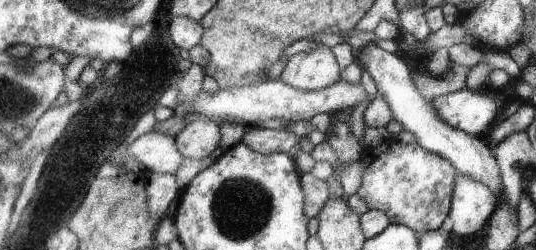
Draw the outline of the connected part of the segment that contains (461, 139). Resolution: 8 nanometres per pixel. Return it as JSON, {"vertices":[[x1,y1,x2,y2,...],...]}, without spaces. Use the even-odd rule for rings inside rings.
{"vertices":[[370,38,359,50,360,60,374,80,378,91,382,91,389,100,390,110,394,118,405,124,407,130,426,150,446,157,457,171,475,181,483,182,496,194,499,200,504,199,504,179,492,147,485,138,468,134,466,131,450,126,434,108,430,99,424,98,416,88,406,57,399,52,390,53,376,45,375,39]]}

